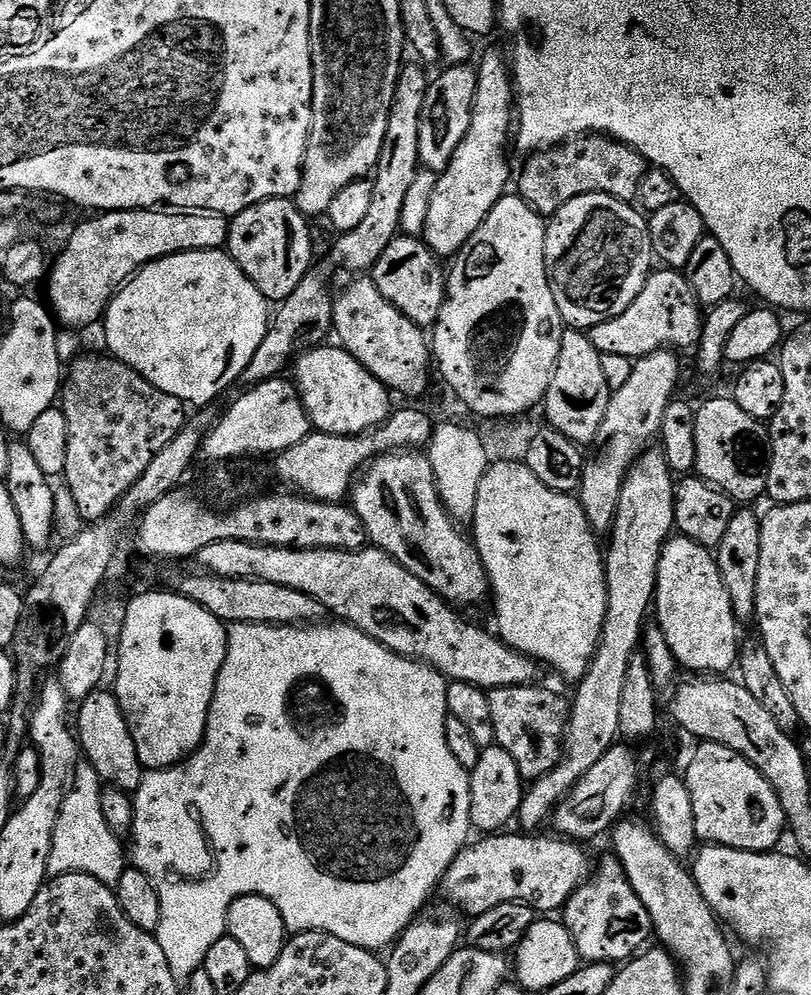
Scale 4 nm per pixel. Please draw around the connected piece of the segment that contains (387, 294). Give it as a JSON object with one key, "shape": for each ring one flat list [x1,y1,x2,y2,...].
{"shape":[[397,234,382,250,382,258,370,270,370,278,374,286,399,312,419,328,428,330,435,325,438,314,444,305,446,291,446,268,440,264,435,252,428,249,423,239]]}

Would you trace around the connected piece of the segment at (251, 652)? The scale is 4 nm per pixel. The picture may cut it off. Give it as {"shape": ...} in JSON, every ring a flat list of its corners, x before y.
{"shape":[[313,622,307,626,297,626,295,624,234,624,228,628,228,649,226,658,222,662,222,670,216,679,216,689,214,698,210,702,210,710,206,718,206,730,204,731,204,741,199,748,192,753,186,760,174,765,173,768,157,768,145,771,142,782,134,794,132,805,134,806,134,826,130,837,132,844,131,867,142,870,150,882,154,882,154,890,158,890,158,898,162,902,162,918,158,918,158,926,155,930,158,946,162,946,162,954,166,954,166,962,172,964,172,971,177,974,187,974,204,967,206,954,228,931,228,907,238,898,243,896,261,896,274,906,278,906,278,914,282,914,282,922,289,933,297,932,325,932,334,934,334,938,342,938,342,942,350,942,359,948,369,950,387,949,399,940,408,925,421,915,422,909,429,903,428,895,432,891,437,891,438,885,443,881,446,870,454,862,454,858,469,843,468,832,473,831,472,819,470,818,470,772,469,769,454,758,450,751,450,746,446,743,446,718,448,717,448,703,446,694,448,693,449,681,440,673,435,672,430,664,422,664,418,660,410,660,407,656,400,656,396,652,391,652,386,646,382,646,374,638,367,636,362,630,358,630,353,624,343,622]]}

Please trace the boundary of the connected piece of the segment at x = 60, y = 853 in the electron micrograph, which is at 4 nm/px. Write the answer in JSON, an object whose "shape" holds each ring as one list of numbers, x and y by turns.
{"shape":[[77,764,72,788,66,794,66,802,62,802,62,810,58,814,58,826,54,826,48,863,49,877,62,874,90,874,90,878,98,878,98,882,111,889,115,889,118,878,122,878,126,867,125,845,117,836,110,834,110,826,106,826,106,817,102,815,104,787,100,777,89,764]]}

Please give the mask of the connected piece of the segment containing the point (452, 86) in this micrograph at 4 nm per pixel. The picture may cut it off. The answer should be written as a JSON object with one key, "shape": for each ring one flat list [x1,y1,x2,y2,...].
{"shape":[[448,66,440,77,433,79,428,85,426,102,422,102,422,114,418,122,418,154,421,165,432,174,446,170,454,150,458,150,458,142,466,138,466,130,470,130,470,118,476,93,476,68,472,66]]}

